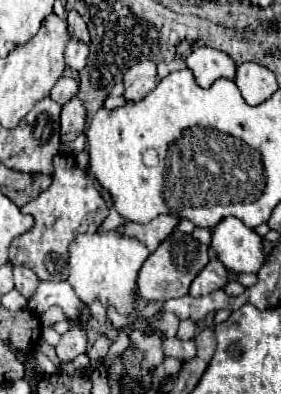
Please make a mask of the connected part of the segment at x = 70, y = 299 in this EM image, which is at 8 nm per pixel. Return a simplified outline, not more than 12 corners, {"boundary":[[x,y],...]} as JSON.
{"boundary":[[67,281],[39,283],[29,309],[59,305],[69,321],[85,315],[83,301]]}

